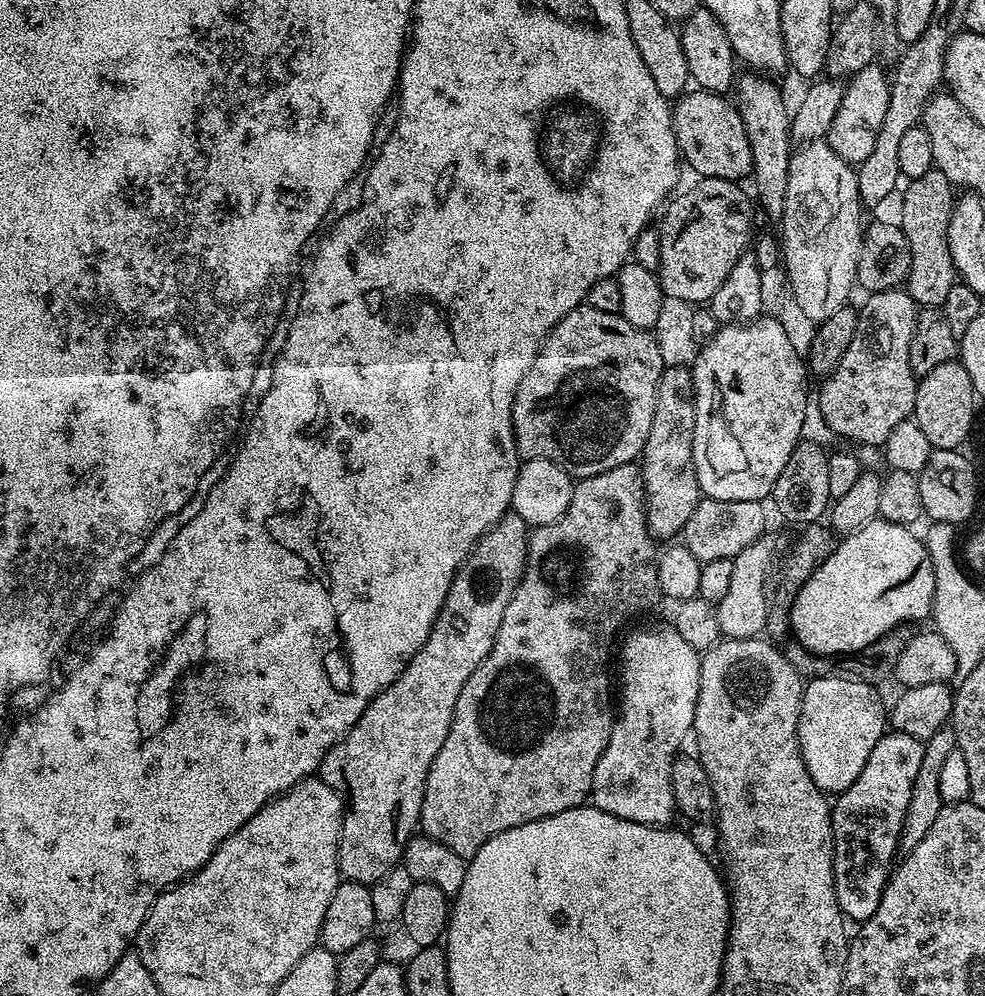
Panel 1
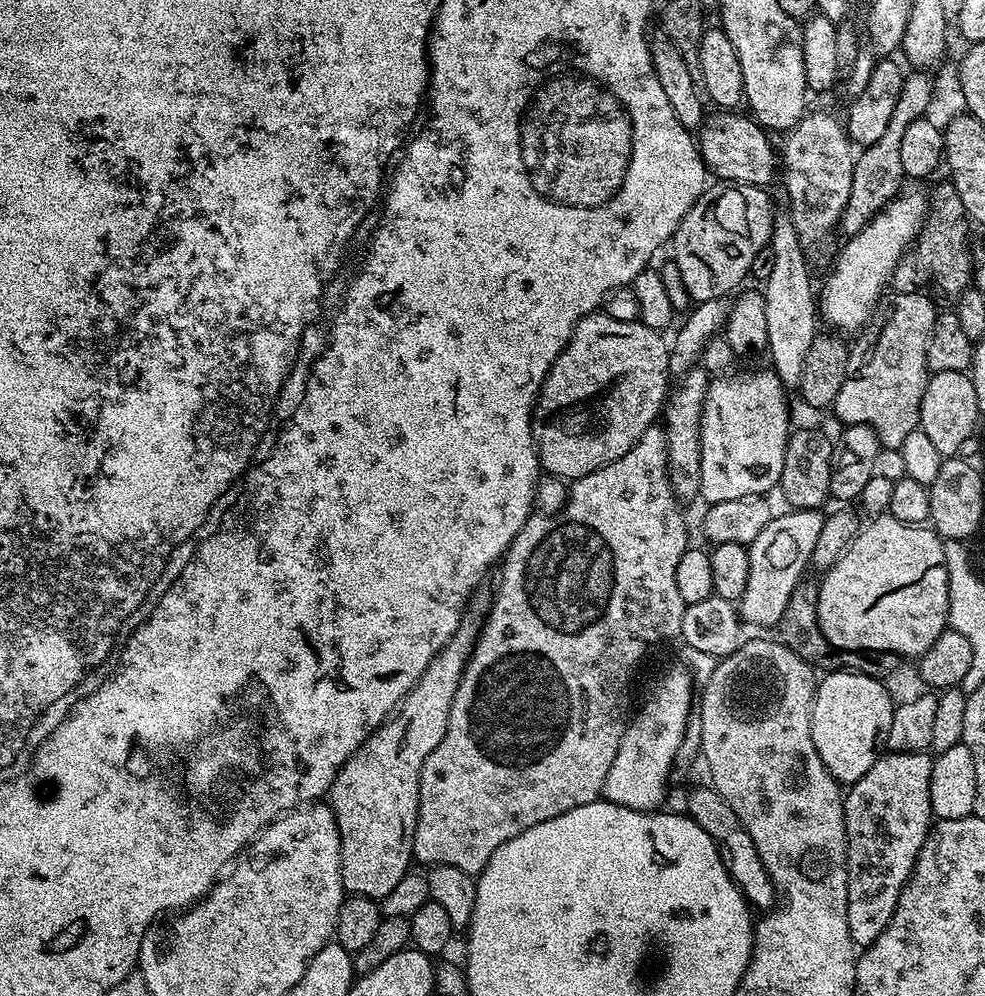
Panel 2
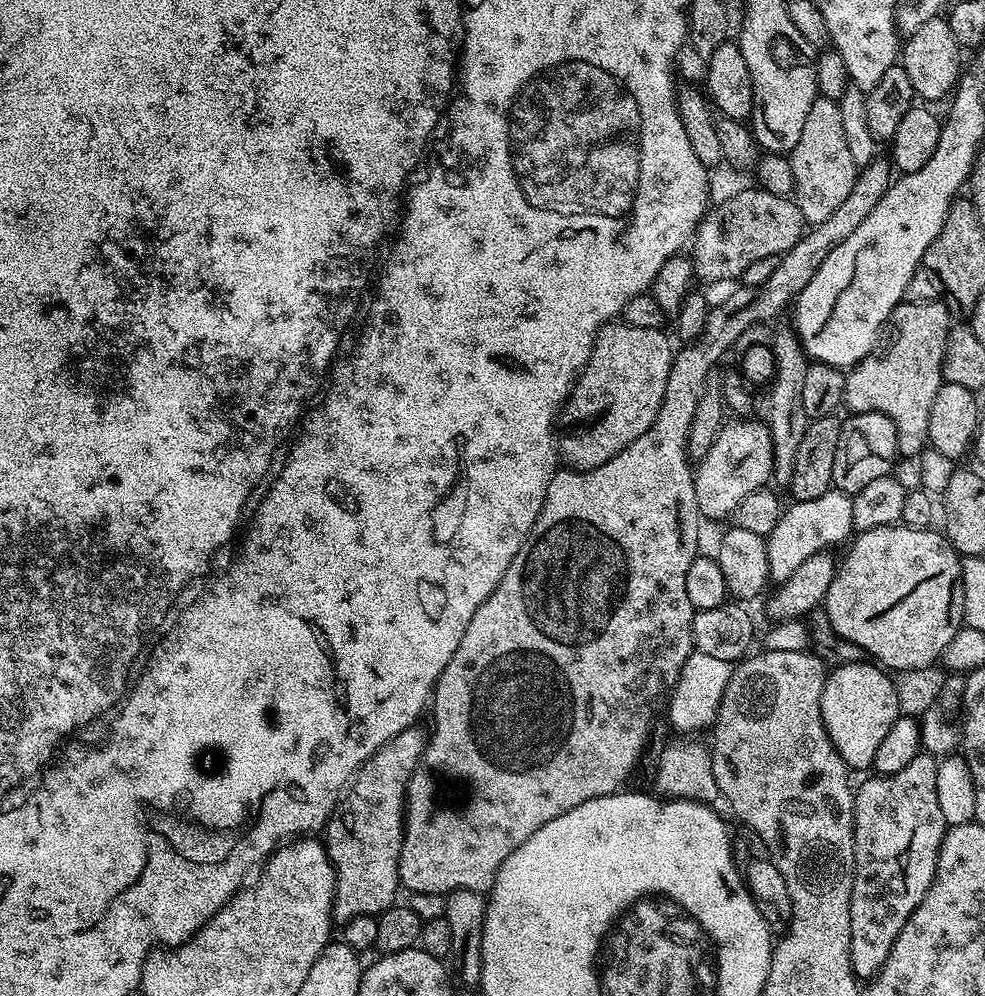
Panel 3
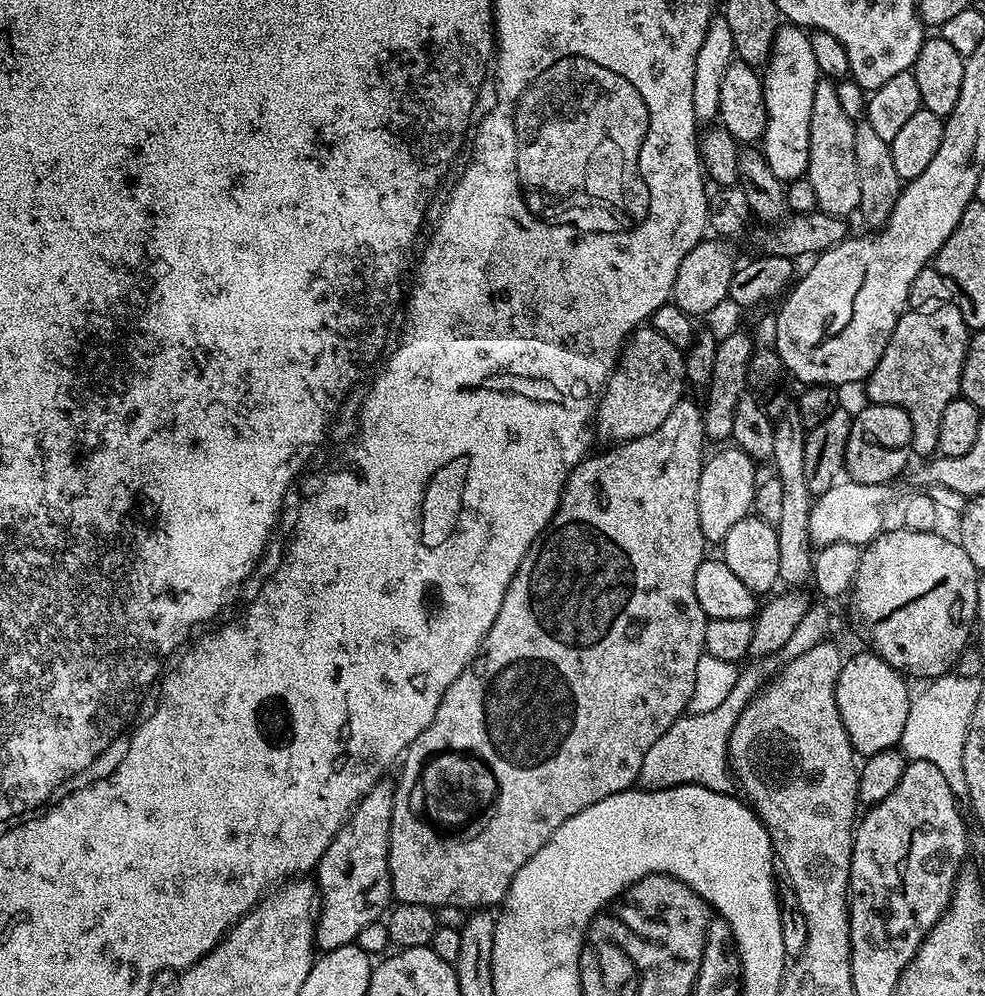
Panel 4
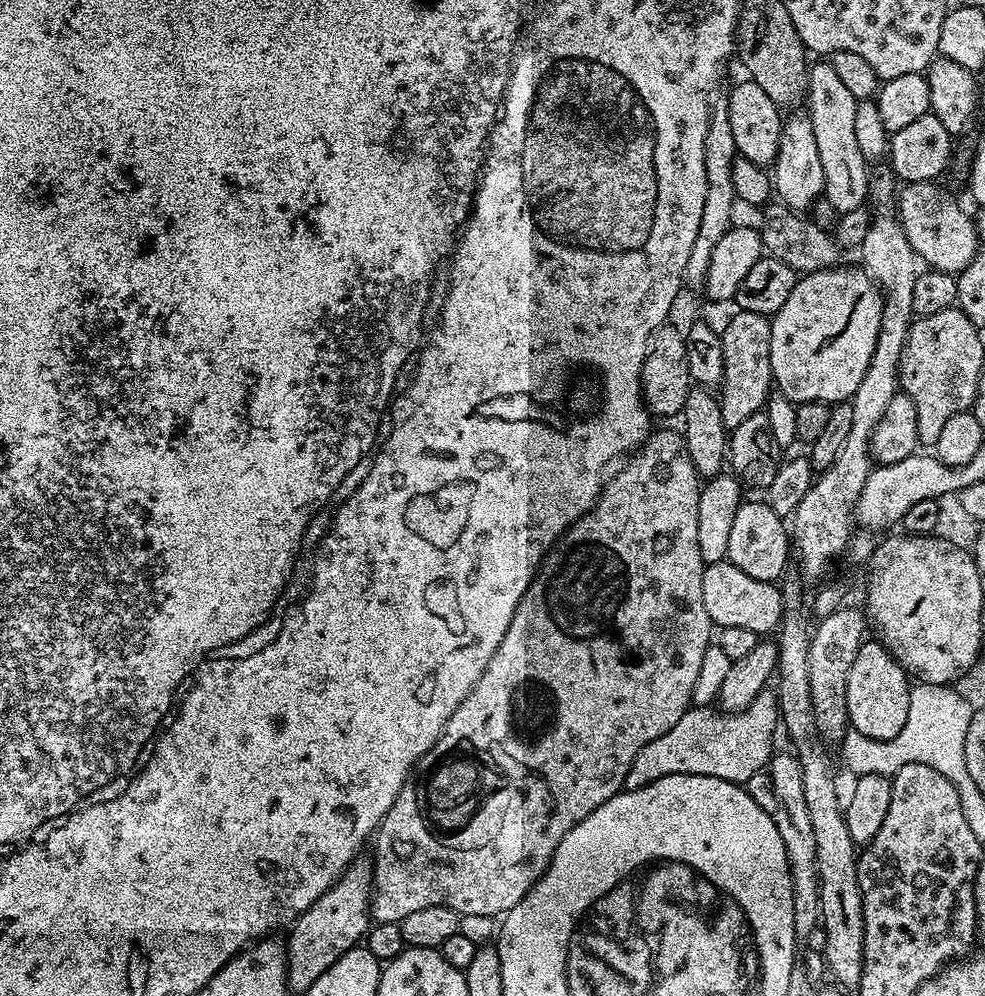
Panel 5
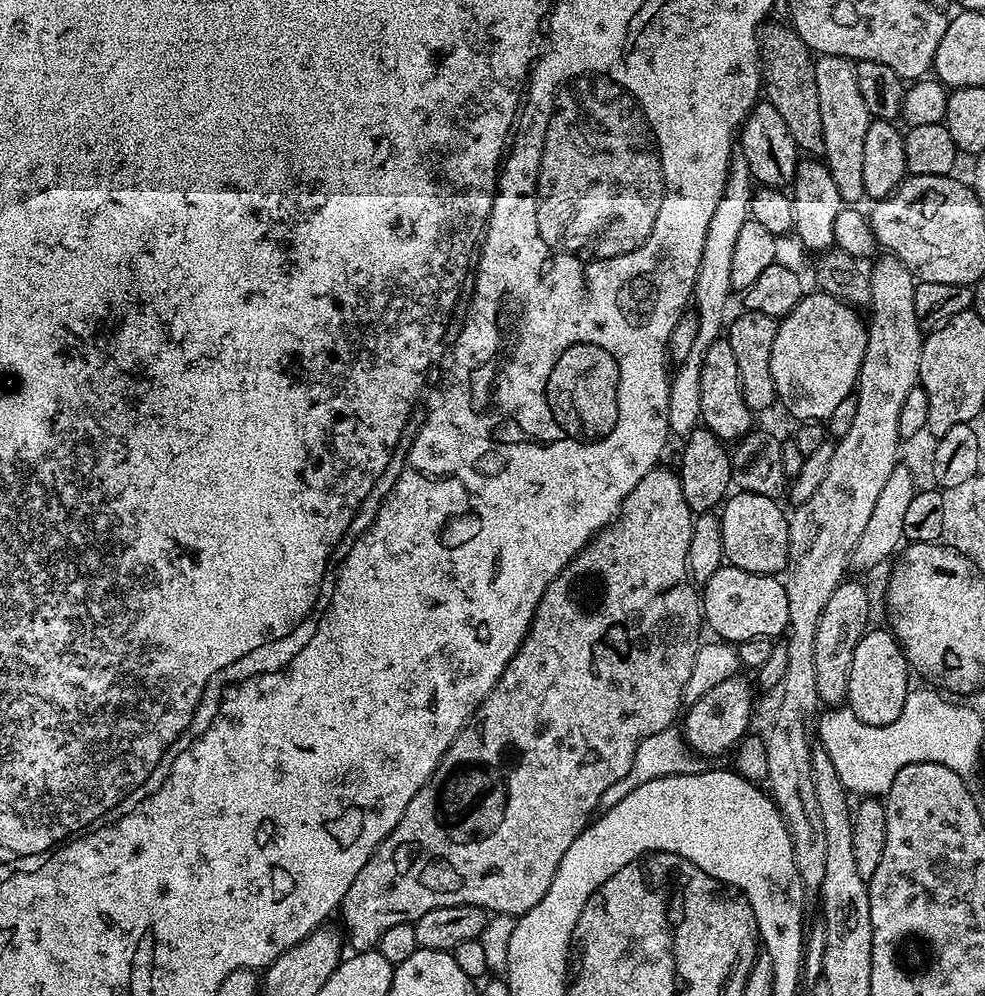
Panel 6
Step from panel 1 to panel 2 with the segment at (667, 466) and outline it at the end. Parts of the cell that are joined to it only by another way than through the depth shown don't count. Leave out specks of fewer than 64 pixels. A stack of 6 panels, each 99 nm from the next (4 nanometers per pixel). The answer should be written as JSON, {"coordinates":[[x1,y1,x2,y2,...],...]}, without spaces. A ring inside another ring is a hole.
{"coordinates":[[694,366,686,375,679,377,680,384,671,389,662,409,662,424,668,433,668,477,672,489,681,501,697,499,702,482,702,446,700,427,704,410,704,396,708,393,710,375,707,369]]}

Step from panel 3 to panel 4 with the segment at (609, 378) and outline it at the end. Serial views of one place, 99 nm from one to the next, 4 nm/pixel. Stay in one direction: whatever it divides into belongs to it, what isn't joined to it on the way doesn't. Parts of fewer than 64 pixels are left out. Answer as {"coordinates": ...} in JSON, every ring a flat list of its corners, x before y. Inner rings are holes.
{"coordinates":[[651,326,636,329,624,345,612,377,604,386,594,417,594,432,608,442,623,442,642,438,642,434,650,434,650,430,658,430,666,418,670,418,670,410,685,399,686,366,685,353,670,338,666,338]]}

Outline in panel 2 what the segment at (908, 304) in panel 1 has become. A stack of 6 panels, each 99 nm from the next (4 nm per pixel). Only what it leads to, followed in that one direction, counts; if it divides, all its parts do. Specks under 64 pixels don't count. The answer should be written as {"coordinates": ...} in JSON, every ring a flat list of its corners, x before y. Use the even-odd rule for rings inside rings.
{"coordinates":[[892,290,881,299,876,311,868,319,859,335,855,337,857,338,856,344,854,340,851,345,846,378,842,382,842,390,838,390,838,398,834,405,834,413,836,412,837,418,841,420,839,422,841,425,870,426,876,431,881,449,900,449,906,436,916,430,920,422,922,394,926,390,930,375,926,362,926,350,938,315,938,308,932,305,933,297,923,296,922,293,923,291,920,290,915,292]]}

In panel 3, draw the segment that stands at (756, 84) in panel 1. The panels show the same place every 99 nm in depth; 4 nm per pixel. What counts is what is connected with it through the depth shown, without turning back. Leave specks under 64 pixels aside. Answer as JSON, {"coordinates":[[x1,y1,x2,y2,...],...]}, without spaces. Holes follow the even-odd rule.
{"coordinates":[[792,330,780,333,777,331,772,341,772,349,776,359,776,374,767,389,769,392,768,417,766,417,772,443,772,480,782,486,788,486,794,471,794,458,798,446,810,423,806,409,802,407,802,386,806,382,806,370,810,361,795,331]]}

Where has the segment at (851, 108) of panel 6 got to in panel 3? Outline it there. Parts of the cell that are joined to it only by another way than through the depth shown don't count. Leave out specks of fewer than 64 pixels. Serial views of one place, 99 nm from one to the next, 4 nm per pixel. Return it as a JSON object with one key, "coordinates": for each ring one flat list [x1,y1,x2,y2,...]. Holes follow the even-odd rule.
{"coordinates":[[817,95,814,106,810,106,810,114,806,114,806,123,802,125,798,146,794,146,790,153,790,161,794,170,794,199,798,210,802,210,809,225,820,224,830,218,830,214,834,214,834,210,838,210,842,202,846,202,846,194,854,190,858,171,846,144,837,101]]}

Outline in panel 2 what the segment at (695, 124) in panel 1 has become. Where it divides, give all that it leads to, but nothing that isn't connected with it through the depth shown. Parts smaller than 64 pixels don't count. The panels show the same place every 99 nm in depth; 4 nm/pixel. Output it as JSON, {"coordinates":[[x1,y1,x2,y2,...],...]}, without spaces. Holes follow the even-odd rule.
{"coordinates":[[722,110,715,114,714,118,709,117,705,121,698,134,698,147,705,167,717,181,767,189,768,183,778,176,778,156,774,154,769,135,755,119,747,115,740,116,741,113,732,110]]}

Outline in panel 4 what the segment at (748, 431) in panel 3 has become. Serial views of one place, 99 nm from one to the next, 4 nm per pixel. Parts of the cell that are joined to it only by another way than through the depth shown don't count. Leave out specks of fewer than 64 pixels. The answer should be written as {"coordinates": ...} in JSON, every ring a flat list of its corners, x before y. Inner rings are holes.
{"coordinates":[[729,447,717,456,709,455,698,478,698,518,702,534,708,542,722,542,737,522,742,522,742,518,750,515,756,502,757,461,744,453,740,447]]}

